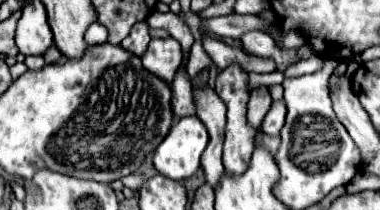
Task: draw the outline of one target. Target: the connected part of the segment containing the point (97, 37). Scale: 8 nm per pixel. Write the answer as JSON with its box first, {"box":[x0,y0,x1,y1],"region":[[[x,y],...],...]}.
{"box":[84,22,108,44],"region":[[[94,22],[88,30],[86,30],[86,34],[84,34],[84,40],[88,42],[88,44],[106,44],[108,42],[108,30],[100,24],[100,22]]]}

